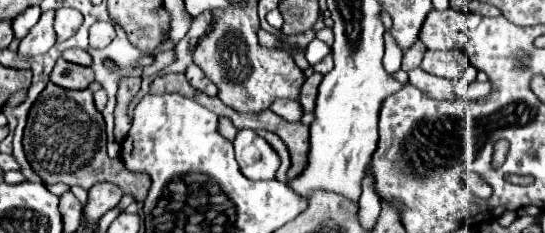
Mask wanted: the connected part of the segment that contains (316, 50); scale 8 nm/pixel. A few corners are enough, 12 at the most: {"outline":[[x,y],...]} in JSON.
{"outline":[[314,38],[306,48],[306,60],[314,66],[328,52],[322,40]]}

